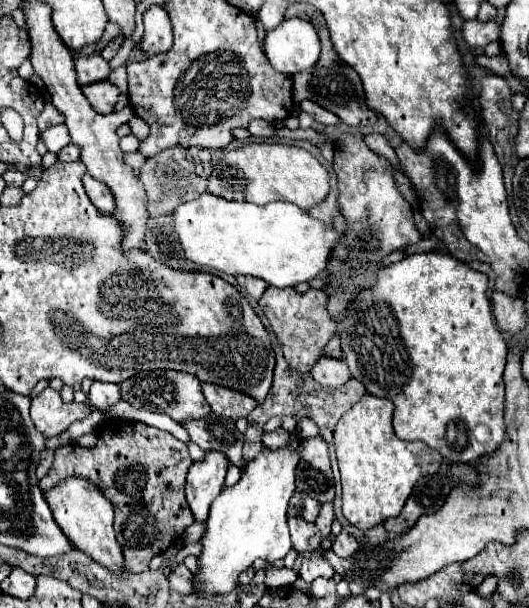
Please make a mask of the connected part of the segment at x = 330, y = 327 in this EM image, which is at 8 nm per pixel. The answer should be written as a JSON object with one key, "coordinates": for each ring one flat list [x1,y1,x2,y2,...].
{"coordinates":[[268,287,258,301,262,307,272,333,276,335,286,361,290,367,298,373,308,373,310,365,322,355,324,345,330,341,330,337,336,333,336,323,330,319,326,311,326,295,318,289,308,289,306,293,298,293,294,287,288,289,276,289]]}

